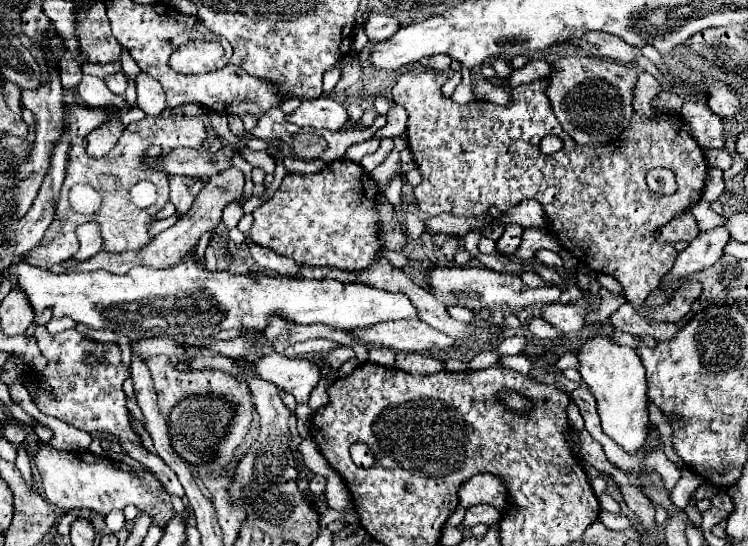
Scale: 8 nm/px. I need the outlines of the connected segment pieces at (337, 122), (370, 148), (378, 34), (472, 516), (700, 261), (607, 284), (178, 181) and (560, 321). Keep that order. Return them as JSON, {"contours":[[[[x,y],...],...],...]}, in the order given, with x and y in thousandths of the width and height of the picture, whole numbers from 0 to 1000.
{"contours":[[[[425,179],[425,183],[404,183],[404,190],[382,212],[388,227],[412,231],[412,234],[436,234],[436,238],[457,238],[463,227],[463,201],[455,187],[444,179]]],[[[497,253],[489,260],[473,264],[463,275],[461,289],[480,299],[488,284],[500,280],[507,266],[507,253]]],[[[492,26],[492,33],[487,37],[487,55],[495,77],[513,77],[529,62],[532,37],[516,26]]],[[[636,923],[636,927],[628,927],[626,934],[623,934],[623,945],[620,945],[620,963],[623,967],[631,967],[634,960],[639,960],[639,956],[644,956],[644,960],[658,960],[658,956],[663,956],[666,952],[666,934],[660,930],[660,927],[655,927],[655,923]]],[[[968,414],[936,425],[922,443],[922,451],[906,465],[898,498],[893,498],[885,516],[893,524],[898,513],[922,505],[928,498],[936,498],[936,495],[952,487],[965,469],[965,458],[968,458],[973,440],[976,440],[976,432],[973,432],[973,421]]],[[[802,502],[799,507],[799,515],[802,520],[810,527],[813,533],[821,538],[821,542],[833,542],[833,531],[829,518],[817,504],[813,502]]],[[[227,322],[227,370],[235,377],[238,399],[243,399],[254,385],[257,370],[259,370],[262,355],[270,348],[270,341],[273,337],[265,326]]],[[[733,557],[722,564],[722,579],[749,608],[775,608],[783,568],[770,557]]]]}

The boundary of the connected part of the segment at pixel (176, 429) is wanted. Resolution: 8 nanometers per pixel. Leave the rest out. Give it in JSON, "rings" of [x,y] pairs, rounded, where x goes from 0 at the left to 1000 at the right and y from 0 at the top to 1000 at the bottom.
{"rings":[[[254,725],[235,740],[235,747],[225,762],[225,795],[227,795],[227,813],[233,828],[249,846],[249,850],[262,850],[270,853],[281,842],[286,842],[286,828],[291,813],[302,802],[307,773],[313,766],[310,740],[305,733],[294,733],[289,725]]]}

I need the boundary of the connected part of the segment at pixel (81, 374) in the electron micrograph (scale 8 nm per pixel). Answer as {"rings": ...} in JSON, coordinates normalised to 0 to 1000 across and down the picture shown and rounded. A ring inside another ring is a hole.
{"rings":[[[48,597],[45,619],[48,619],[48,630],[53,637],[53,648],[64,659],[56,685],[45,685],[43,678],[37,678],[37,696],[35,696],[48,714],[45,729],[48,729],[48,744],[53,747],[53,755],[72,762],[88,777],[96,777],[96,780],[118,791],[118,795],[142,791],[142,795],[155,799],[160,817],[166,821],[166,828],[176,842],[182,842],[193,857],[198,857],[217,883],[217,890],[225,905],[246,912],[246,894],[238,883],[230,857],[222,853],[222,846],[214,835],[198,828],[190,817],[184,795],[174,784],[168,722],[163,714],[163,703],[174,689],[174,678],[163,667],[160,634],[155,626],[136,630],[136,626],[120,623],[120,619],[110,615],[102,601],[86,604],[80,612],[67,612],[61,604],[61,597]],[[118,652],[128,656],[131,663],[118,667],[115,663]],[[61,711],[67,711],[67,718]]]}

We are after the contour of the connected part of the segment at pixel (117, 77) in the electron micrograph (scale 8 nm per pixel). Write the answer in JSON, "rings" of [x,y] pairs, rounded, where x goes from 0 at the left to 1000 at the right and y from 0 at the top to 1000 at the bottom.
{"rings":[[[150,136],[150,139],[139,143],[139,150],[147,161],[147,168],[152,168],[152,172],[163,176],[168,165],[168,139],[166,136]]]}

